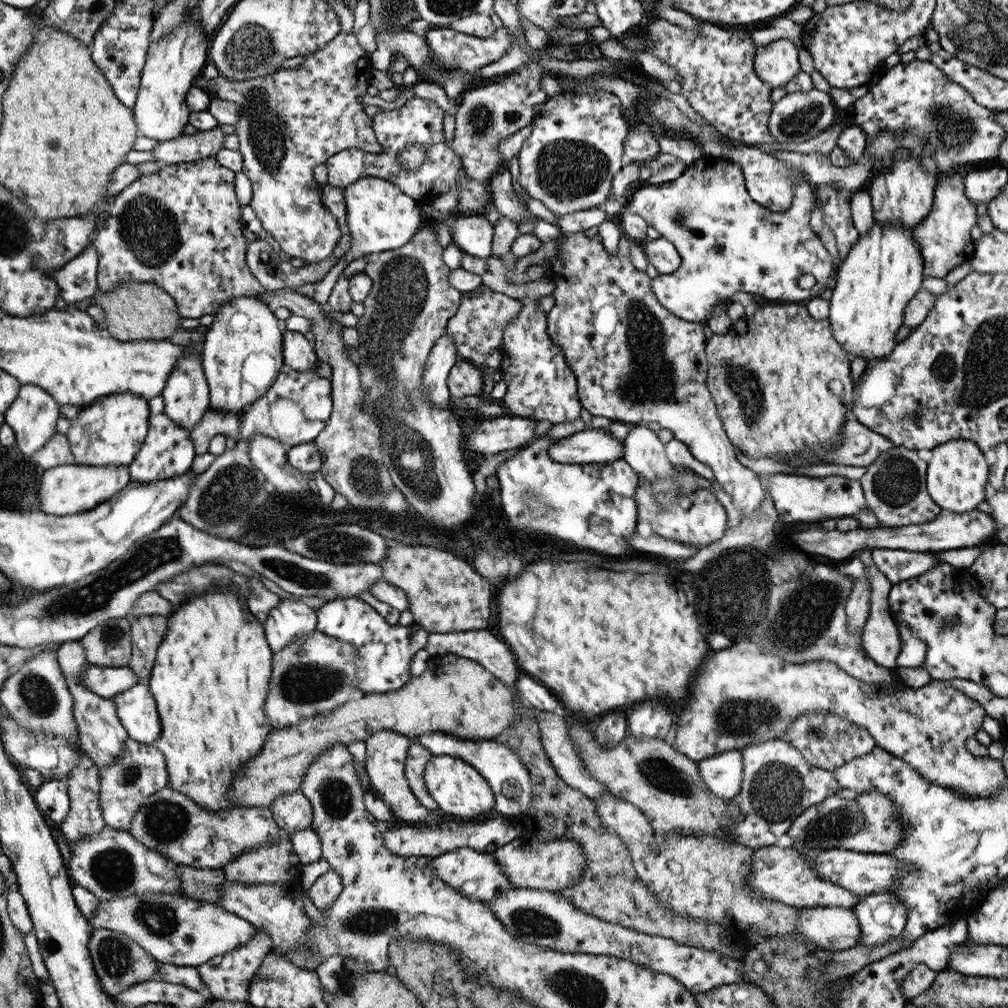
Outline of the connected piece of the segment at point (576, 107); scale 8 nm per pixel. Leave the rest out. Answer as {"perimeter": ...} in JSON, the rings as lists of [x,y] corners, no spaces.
{"perimeter":[[[564,90],[557,96],[548,97],[544,107],[532,121],[532,133],[517,154],[520,166],[519,182],[528,192],[528,196],[540,200],[556,217],[594,208],[592,202],[603,207],[612,194],[613,178],[623,166],[624,140],[630,130],[622,109],[618,96],[607,91],[588,95]]]}

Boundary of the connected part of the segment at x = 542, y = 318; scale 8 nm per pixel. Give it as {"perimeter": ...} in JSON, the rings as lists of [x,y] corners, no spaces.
{"perimeter":[[[540,297],[520,299],[519,302],[522,306],[520,311],[504,327],[503,339],[500,344],[502,363],[498,371],[501,373],[502,380],[507,384],[507,391],[500,404],[505,408],[508,415],[533,418],[534,421],[547,420],[556,425],[557,423],[566,423],[580,418],[582,405],[578,396],[576,375],[570,369],[570,365],[566,363],[564,351],[560,349],[560,345],[556,345],[548,335],[548,313],[538,309],[540,299]]]}

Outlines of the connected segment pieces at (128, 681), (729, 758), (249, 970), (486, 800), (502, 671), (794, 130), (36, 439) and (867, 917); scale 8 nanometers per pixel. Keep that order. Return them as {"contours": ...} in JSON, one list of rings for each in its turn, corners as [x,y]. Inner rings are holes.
{"contours":[[[[88,666],[82,672],[82,683],[103,698],[112,699],[116,694],[136,686],[138,675],[132,667],[96,667]]],[[[734,748],[697,761],[700,776],[708,790],[725,800],[733,799],[742,790],[744,758],[742,749]]],[[[258,930],[253,939],[239,948],[232,949],[222,956],[197,967],[200,977],[206,985],[209,996],[224,1001],[242,1002],[249,998],[249,984],[255,976],[264,958],[274,952],[273,941],[268,932]]],[[[431,755],[426,763],[424,780],[428,792],[448,817],[476,821],[494,808],[493,790],[486,779],[465,760],[448,755]]],[[[480,629],[466,632],[429,633],[426,650],[435,656],[455,654],[478,661],[486,670],[496,675],[498,679],[504,681],[504,683],[510,687],[510,690],[514,692],[515,696],[520,699],[515,689],[516,682],[521,674],[519,673],[519,664],[517,663],[516,657],[505,641],[500,641],[490,633],[490,631]]],[[[815,88],[810,91],[786,93],[778,102],[772,106],[768,129],[774,137],[774,142],[806,142],[814,138],[820,131],[828,128],[836,118],[835,102],[826,93]]],[[[31,384],[21,385],[20,394],[5,413],[6,424],[9,424],[15,433],[15,445],[24,452],[24,455],[32,454],[32,456],[41,451],[53,439],[54,434],[57,434],[57,421],[61,416],[58,400],[46,392],[46,389]]],[[[877,892],[860,899],[853,909],[860,928],[858,947],[882,947],[898,937],[907,924],[907,911],[891,892]]]]}

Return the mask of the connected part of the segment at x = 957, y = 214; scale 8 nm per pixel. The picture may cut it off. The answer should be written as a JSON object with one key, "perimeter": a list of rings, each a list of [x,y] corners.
{"perimeter":[[[952,173],[940,176],[934,194],[931,212],[914,226],[912,235],[916,243],[920,243],[924,257],[924,278],[936,276],[945,278],[950,270],[973,258],[975,240],[970,235],[972,226],[977,223],[977,204],[968,199],[964,193],[964,175]]]}

